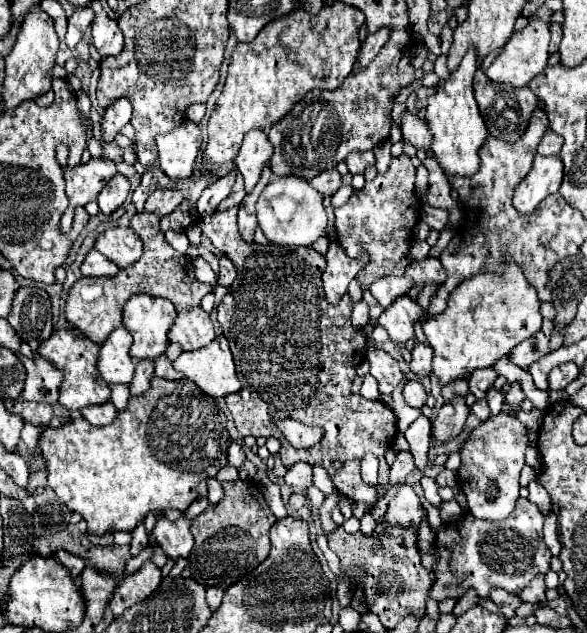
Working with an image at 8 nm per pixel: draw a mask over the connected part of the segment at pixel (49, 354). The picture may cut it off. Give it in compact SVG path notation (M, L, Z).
M61 328L55 330L45 342L39 346L39 354L47 360L51 360L57 368L65 372L65 380L59 390L59 404L65 406L69 412L79 412L85 406L103 404L111 398L111 388L107 382L103 382L95 370L99 344L91 342L87 336L83 336L77 328Z

